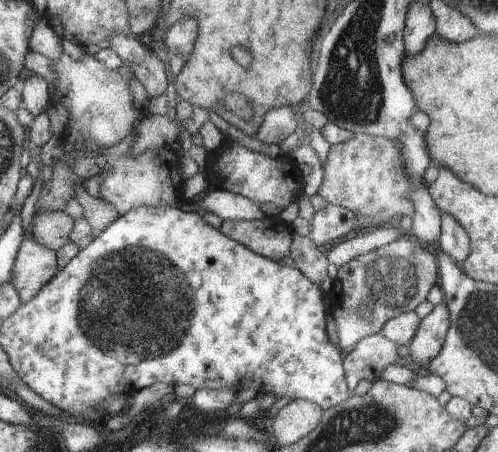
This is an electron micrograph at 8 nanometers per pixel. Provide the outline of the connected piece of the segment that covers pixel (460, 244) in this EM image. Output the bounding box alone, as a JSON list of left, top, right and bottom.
[436,213,470,265]

